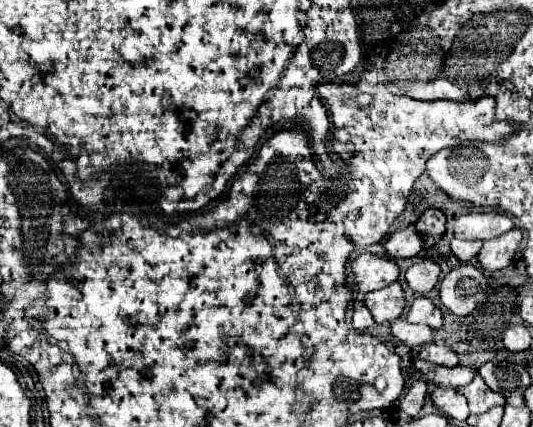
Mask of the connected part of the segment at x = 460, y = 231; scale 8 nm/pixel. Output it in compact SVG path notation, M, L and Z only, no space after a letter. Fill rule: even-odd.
M466 213L454 223L454 237L486 241L514 227L512 219L502 213Z

